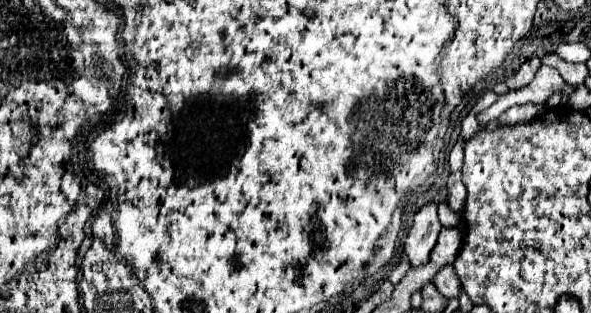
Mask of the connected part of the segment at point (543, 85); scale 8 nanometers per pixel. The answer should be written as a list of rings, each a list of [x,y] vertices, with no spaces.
[[[541,65],[537,77],[527,87],[501,95],[489,109],[479,111],[477,119],[485,127],[489,121],[497,119],[505,109],[509,109],[513,105],[523,105],[523,103],[545,103],[549,99],[549,95],[555,91],[563,91],[563,93],[571,95],[573,87],[563,83],[563,79],[561,79],[561,75],[557,75],[557,71],[553,71],[547,65]]]

